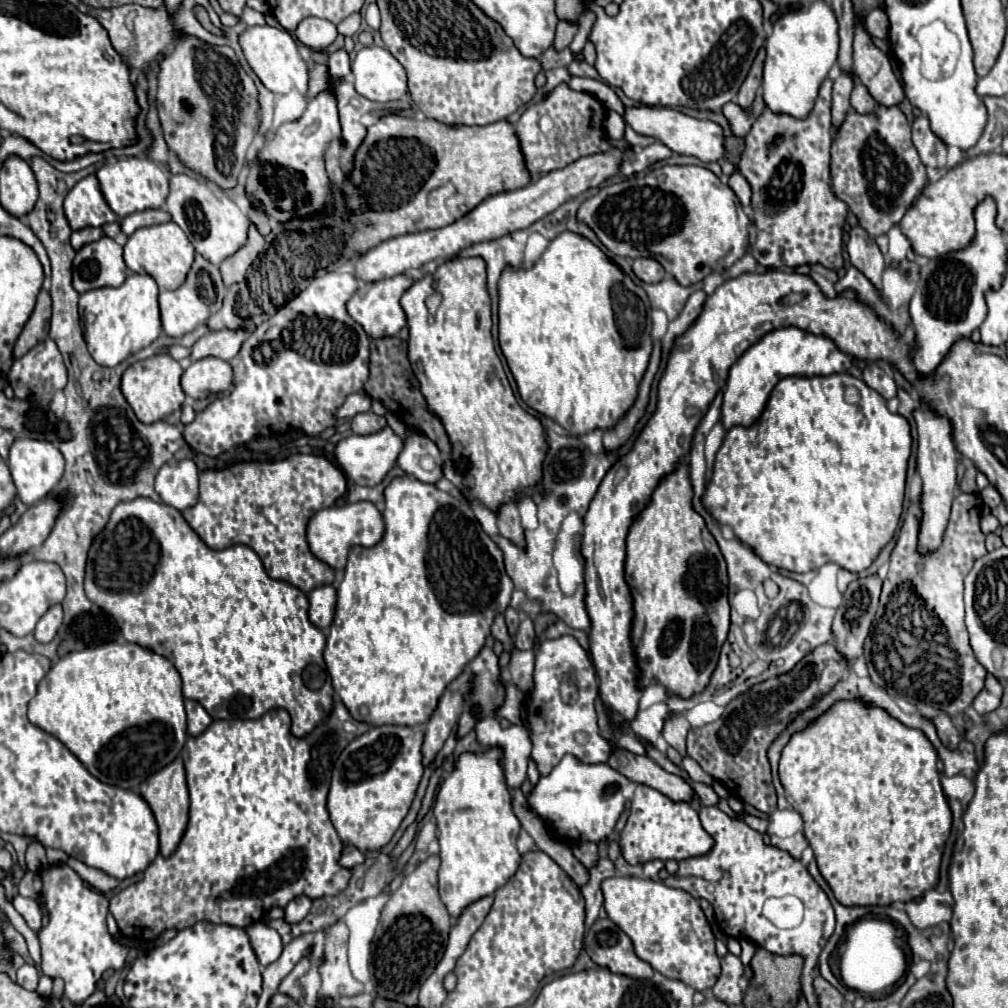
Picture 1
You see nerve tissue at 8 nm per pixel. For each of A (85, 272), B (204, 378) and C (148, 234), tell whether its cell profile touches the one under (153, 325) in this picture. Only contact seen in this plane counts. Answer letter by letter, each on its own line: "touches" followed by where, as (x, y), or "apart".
A: touches (106, 286)
B: apart
C: touches (147, 274)

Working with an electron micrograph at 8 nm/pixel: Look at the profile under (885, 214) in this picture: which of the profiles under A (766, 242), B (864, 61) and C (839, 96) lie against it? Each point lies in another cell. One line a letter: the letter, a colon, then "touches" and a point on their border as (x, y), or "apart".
A: touches (830, 179)
B: touches (886, 106)
C: touches (841, 123)

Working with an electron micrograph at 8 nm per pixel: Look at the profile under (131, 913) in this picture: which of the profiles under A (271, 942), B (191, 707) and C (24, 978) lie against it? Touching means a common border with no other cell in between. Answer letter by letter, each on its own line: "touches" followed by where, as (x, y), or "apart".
A: touches (254, 923)
B: touches (202, 731)
C: apart

